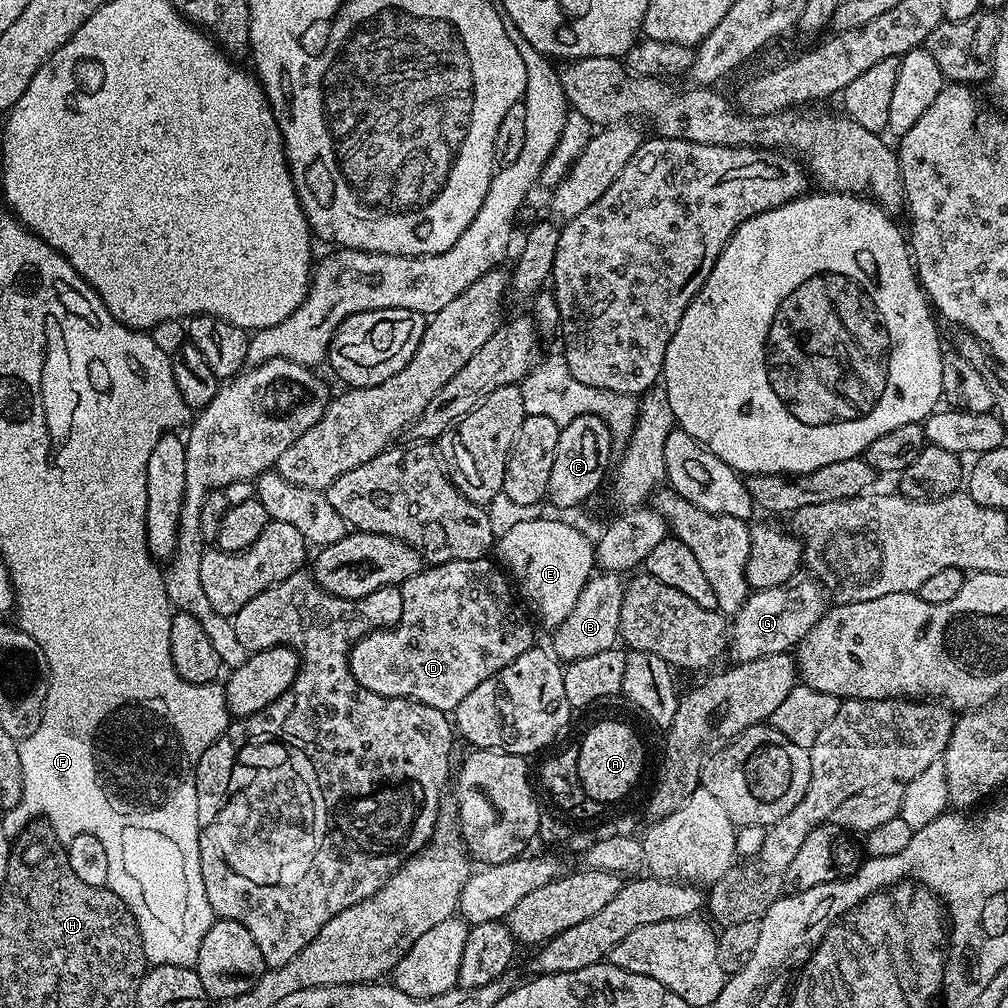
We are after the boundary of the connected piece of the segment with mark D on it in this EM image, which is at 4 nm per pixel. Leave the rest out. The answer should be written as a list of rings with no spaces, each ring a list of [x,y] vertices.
[[[488,558],[455,560],[425,567],[424,571],[399,585],[402,616],[397,624],[366,631],[353,643],[348,653],[347,671],[354,674],[357,684],[374,694],[417,700],[420,704],[451,713],[474,686],[482,686],[486,678],[498,674],[498,670],[514,662],[518,654],[533,647],[532,628],[524,617],[525,609],[512,601],[512,592],[514,596],[509,577]]]

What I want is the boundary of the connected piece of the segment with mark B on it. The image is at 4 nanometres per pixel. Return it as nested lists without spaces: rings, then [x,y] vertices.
[[[601,571],[582,586],[578,602],[570,614],[551,633],[551,651],[557,660],[571,662],[578,658],[590,658],[590,654],[599,654],[602,650],[617,647],[620,619],[622,618],[622,598],[625,581],[617,573]]]

